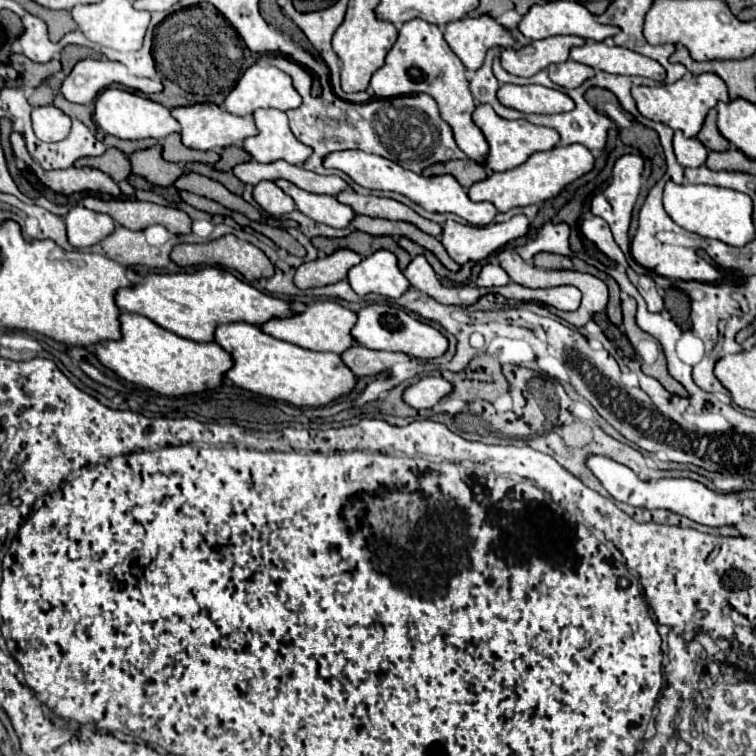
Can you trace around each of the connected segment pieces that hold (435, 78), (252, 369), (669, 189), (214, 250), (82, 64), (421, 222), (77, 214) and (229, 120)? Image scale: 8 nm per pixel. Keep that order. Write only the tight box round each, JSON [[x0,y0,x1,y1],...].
[[370,18,488,164],[214,322,356,406],[664,182,754,246],[172,234,274,280],[62,60,162,104],[336,190,442,238],[64,204,116,248],[172,102,256,152]]

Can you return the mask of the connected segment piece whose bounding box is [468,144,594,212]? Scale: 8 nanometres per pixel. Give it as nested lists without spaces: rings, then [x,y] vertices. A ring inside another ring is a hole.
[[[580,144],[556,146],[552,150],[532,154],[524,164],[520,164],[512,170],[494,172],[486,180],[476,182],[468,190],[468,196],[474,202],[482,202],[482,200],[492,202],[500,212],[508,212],[510,208],[516,208],[516,206],[520,206],[520,208],[533,204],[541,206],[544,200],[558,196],[570,182],[574,182],[580,176],[584,176],[586,172],[590,172],[592,166],[594,166],[594,156],[590,154],[590,150],[586,146],[580,146]]]

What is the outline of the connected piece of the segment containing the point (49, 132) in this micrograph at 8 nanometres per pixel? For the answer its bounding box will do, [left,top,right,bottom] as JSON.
[32,106,72,142]

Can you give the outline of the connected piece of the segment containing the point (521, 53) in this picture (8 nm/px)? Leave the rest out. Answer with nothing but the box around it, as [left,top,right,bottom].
[500,36,586,76]

